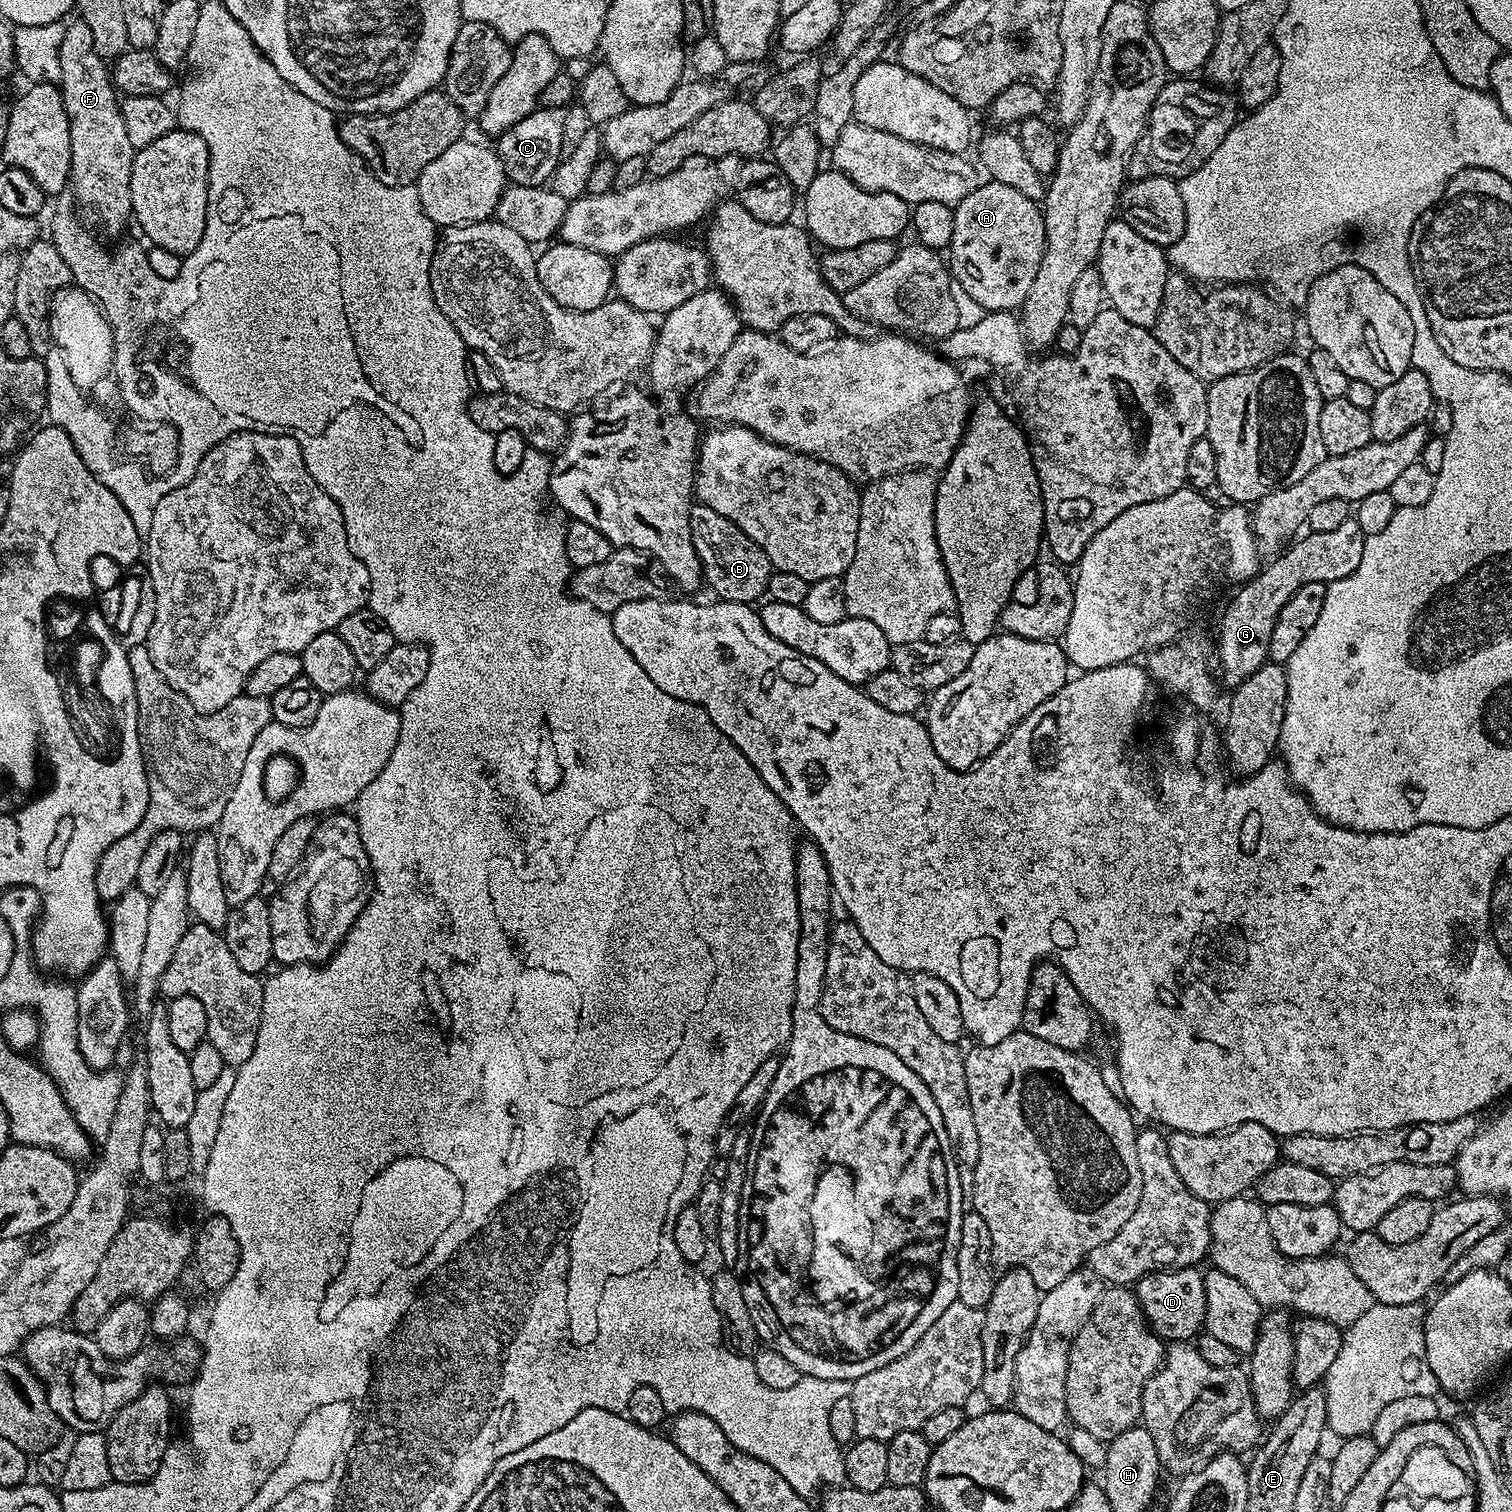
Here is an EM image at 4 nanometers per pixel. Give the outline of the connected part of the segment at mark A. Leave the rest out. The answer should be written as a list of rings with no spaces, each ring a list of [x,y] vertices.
[[[991,179],[985,183],[977,183],[972,192],[954,206],[954,238],[948,243],[946,260],[959,291],[964,291],[980,310],[1011,312],[1023,304],[1026,294],[1030,294],[1030,285],[1038,274],[1046,242],[1044,213],[1039,203],[1026,198],[1021,191],[1014,190],[1014,187]]]

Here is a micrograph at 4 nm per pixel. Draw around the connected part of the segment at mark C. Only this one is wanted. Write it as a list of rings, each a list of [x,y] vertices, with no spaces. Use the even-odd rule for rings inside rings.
[[[537,107],[522,122],[510,126],[495,141],[496,153],[504,167],[505,177],[512,184],[534,186],[547,185],[552,179],[552,172],[559,166],[562,154],[562,129],[565,126],[565,109]]]

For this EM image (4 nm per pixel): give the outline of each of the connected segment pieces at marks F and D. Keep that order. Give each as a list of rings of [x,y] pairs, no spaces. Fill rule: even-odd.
[[[72,19],[64,24],[62,50],[58,50],[58,62],[62,62],[58,87],[70,126],[70,192],[77,201],[80,199],[86,207],[93,208],[110,227],[124,228],[132,216],[130,174],[137,149],[130,146],[126,135],[126,122],[122,122],[120,100],[109,65],[94,50],[94,38],[86,22]]]
[[[1199,1267],[1169,1268],[1143,1276],[1134,1285],[1144,1321],[1165,1342],[1188,1342],[1200,1335],[1206,1314],[1204,1272]]]

